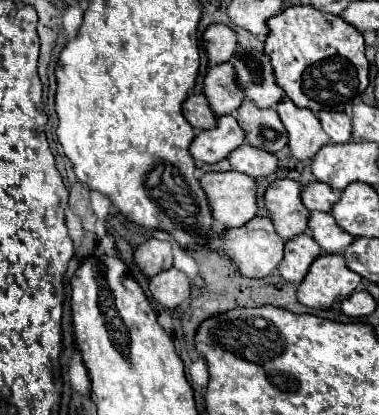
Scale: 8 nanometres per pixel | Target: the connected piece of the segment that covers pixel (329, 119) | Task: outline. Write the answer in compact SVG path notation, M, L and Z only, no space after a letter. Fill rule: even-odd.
M321 111L317 113L325 133L331 143L347 143L351 139L351 119L339 111Z

